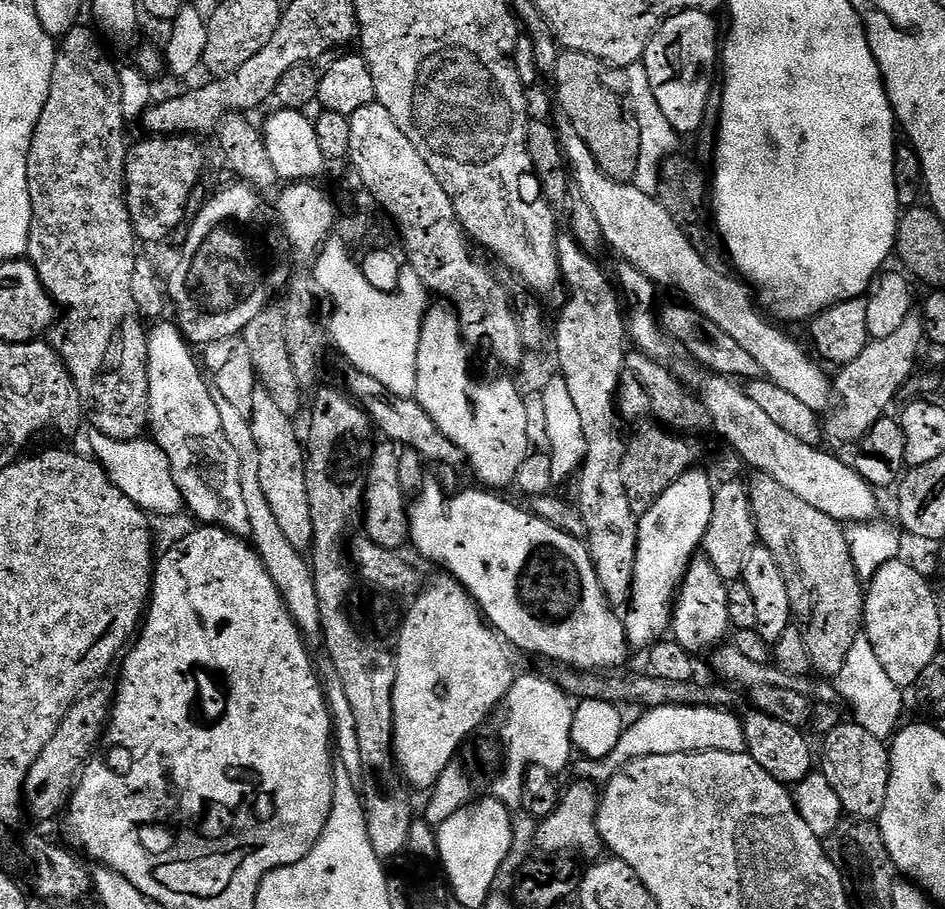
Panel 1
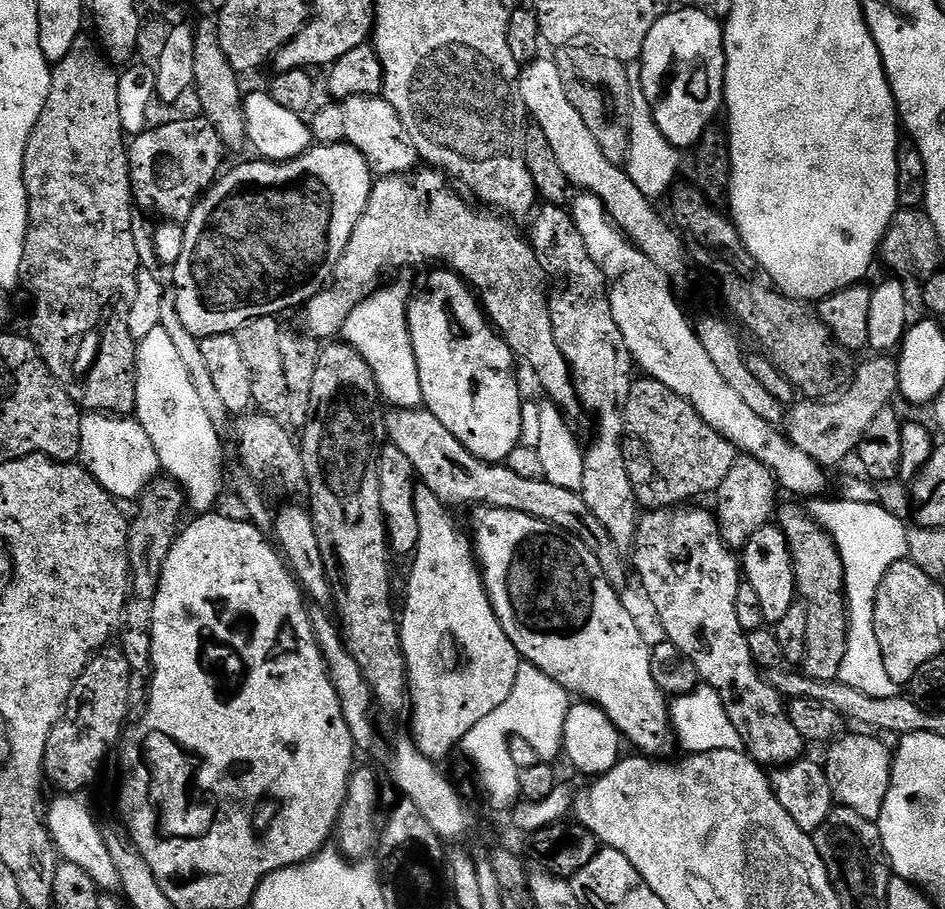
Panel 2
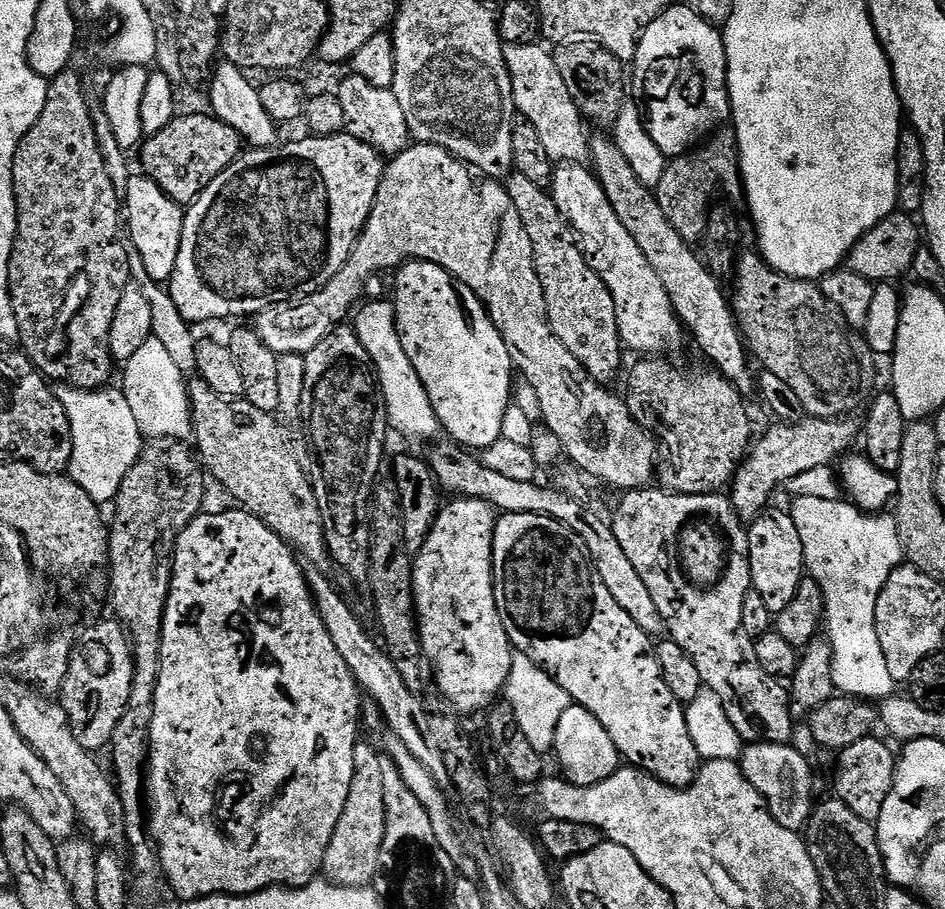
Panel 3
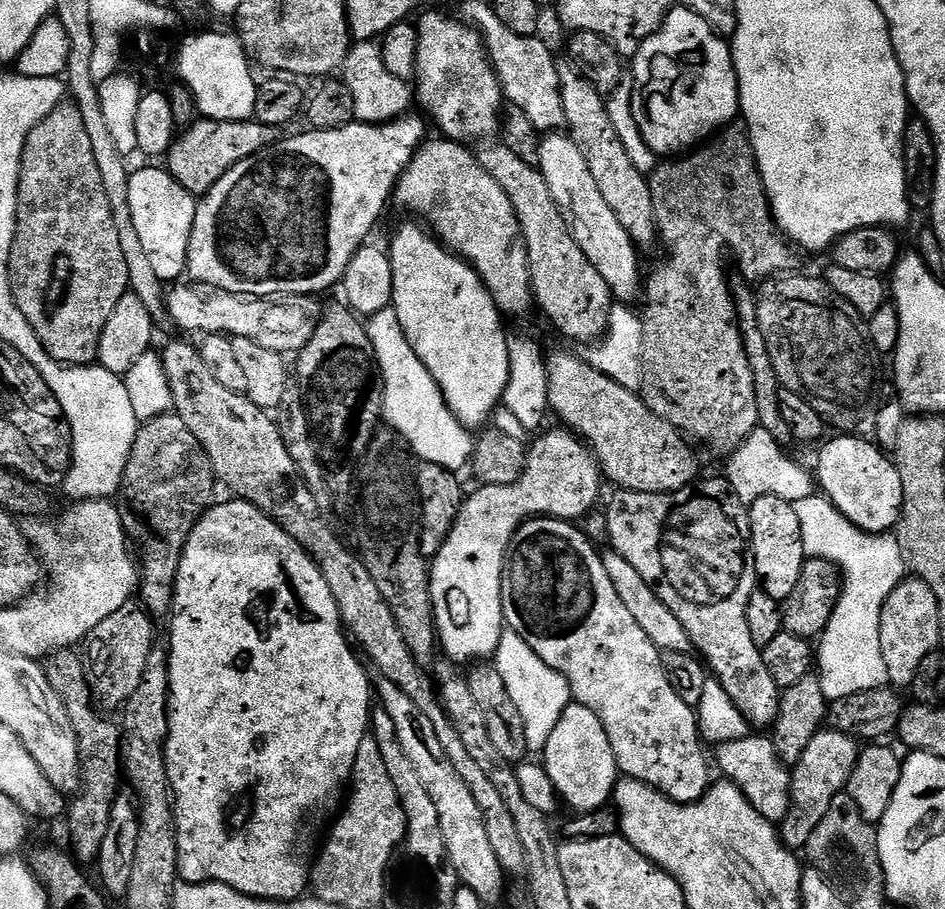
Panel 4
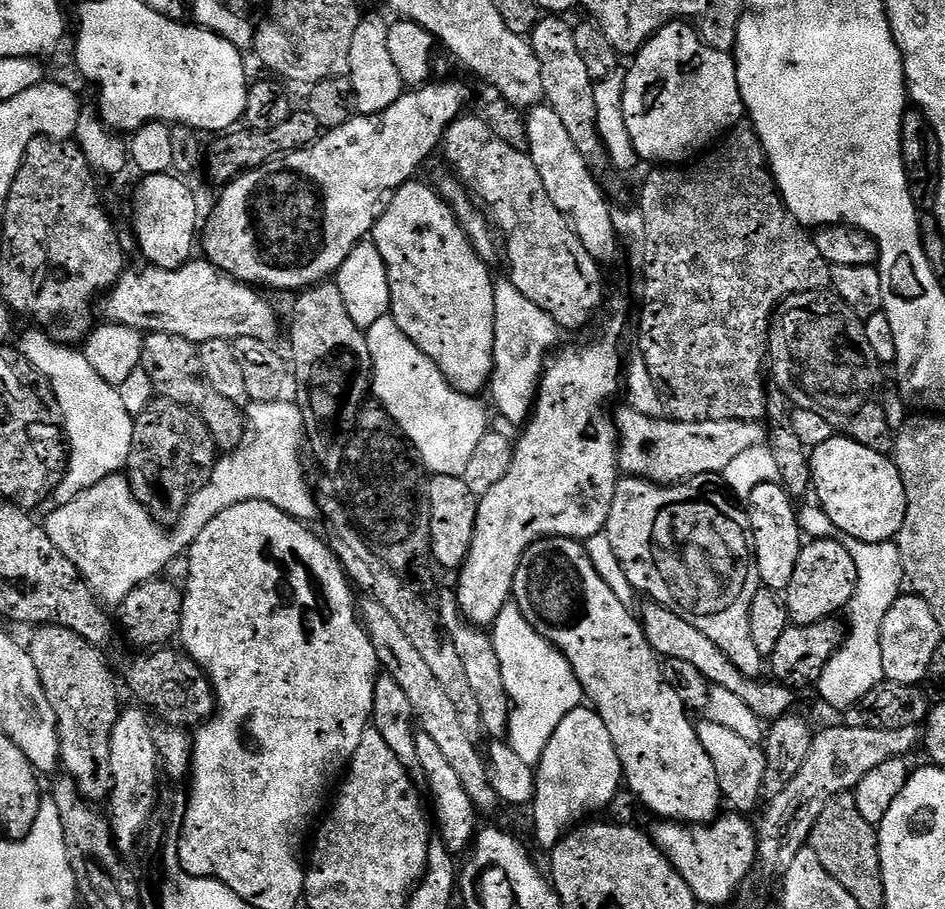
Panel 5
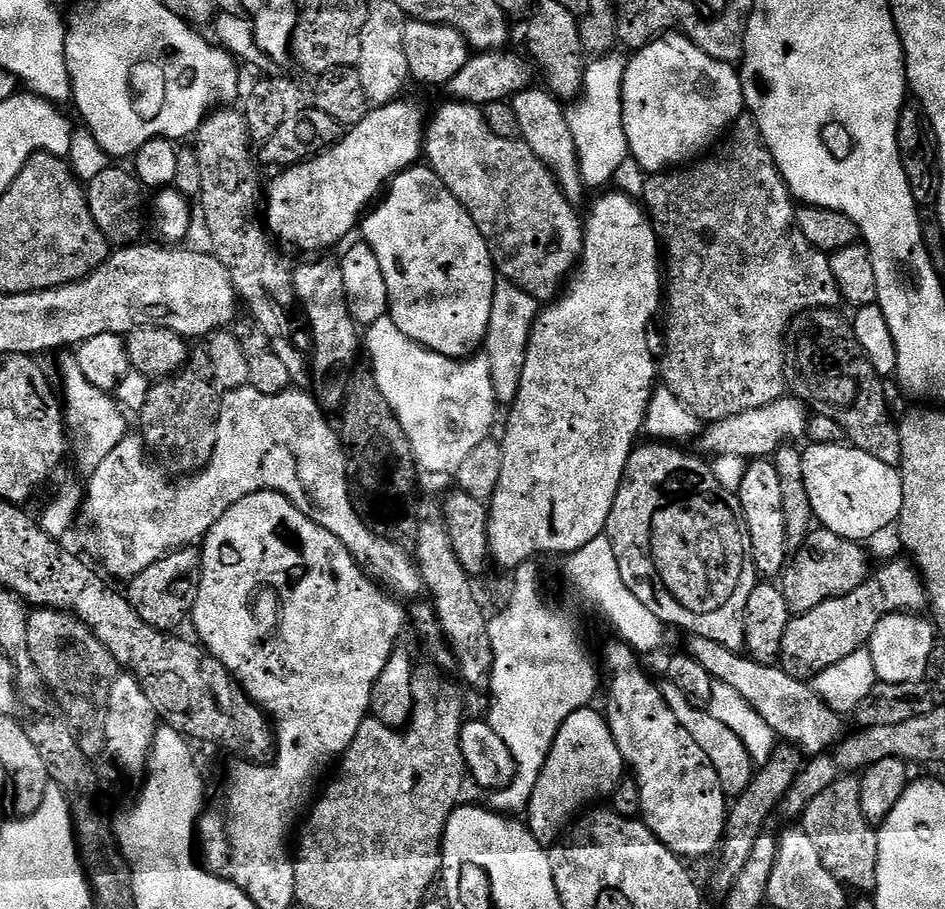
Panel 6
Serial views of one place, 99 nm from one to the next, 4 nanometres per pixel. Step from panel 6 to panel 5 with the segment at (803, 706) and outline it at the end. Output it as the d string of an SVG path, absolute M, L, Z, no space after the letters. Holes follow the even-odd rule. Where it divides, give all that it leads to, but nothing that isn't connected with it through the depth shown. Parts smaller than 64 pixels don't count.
M644 602L640 612L638 608L638 619L644 628L646 642L655 650L657 656L664 660L679 658L681 662L693 665L712 687L725 687L726 690L730 690L731 694L736 694L750 710L754 710L754 714L759 716L761 721L771 722L787 716L793 711L793 689L784 684L777 684L771 678L753 678L742 674L742 670L738 670L738 666L734 666L734 662L730 662L730 658L726 658L726 654L722 654L722 650L718 650L718 645L711 638L706 638L706 634L702 634L702 630L690 626L690 622L686 622L686 618L678 618L678 614L674 614L674 610L661 604Z

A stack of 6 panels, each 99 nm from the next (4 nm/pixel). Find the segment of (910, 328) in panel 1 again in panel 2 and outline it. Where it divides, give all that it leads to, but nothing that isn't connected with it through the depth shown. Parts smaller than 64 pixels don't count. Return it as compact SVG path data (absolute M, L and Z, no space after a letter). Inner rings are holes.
M884 354L870 358L872 359L857 367L851 383L834 399L800 400L787 413L788 440L823 468L836 466L849 455L852 456L872 422L893 403L892 398L896 398L899 393L900 373L897 361Z

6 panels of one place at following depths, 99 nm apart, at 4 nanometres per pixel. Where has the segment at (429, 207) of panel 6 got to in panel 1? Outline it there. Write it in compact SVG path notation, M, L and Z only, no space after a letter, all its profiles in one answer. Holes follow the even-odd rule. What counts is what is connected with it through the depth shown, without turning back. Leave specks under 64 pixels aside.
M436 302L424 314L414 399L440 427L442 433L464 452L467 467L476 471L481 485L504 490L516 479L518 468L530 454L528 448L528 408L517 381L479 380L472 373L468 348L456 313L444 302Z

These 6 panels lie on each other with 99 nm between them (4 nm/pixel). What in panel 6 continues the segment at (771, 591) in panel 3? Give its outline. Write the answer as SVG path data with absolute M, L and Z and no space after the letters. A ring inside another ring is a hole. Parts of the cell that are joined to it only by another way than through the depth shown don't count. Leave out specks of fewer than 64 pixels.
M768 458L751 461L738 495L750 534L756 571L764 578L779 577L790 559L790 549L786 542L786 514L782 514L782 486L775 463Z

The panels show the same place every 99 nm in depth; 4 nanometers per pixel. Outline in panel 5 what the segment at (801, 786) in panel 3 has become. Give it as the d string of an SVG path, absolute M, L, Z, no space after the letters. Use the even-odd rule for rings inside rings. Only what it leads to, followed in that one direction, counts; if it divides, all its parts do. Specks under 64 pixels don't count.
M707 718L701 720L696 724L696 733L702 742L702 750L706 750L706 754L710 754L710 762L714 762L714 774L718 774L721 797L727 807L728 804L732 807L729 809L740 814L752 814L756 807L761 807L764 796L766 758L763 747L746 742L746 738L734 734L734 730L726 730L726 726L718 726L718 722Z

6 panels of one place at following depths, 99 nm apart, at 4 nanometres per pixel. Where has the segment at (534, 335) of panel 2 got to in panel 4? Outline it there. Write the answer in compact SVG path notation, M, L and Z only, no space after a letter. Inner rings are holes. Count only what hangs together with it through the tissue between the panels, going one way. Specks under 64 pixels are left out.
M439 138L440 140L429 139L427 142L420 145L420 149L414 154L412 161L406 166L406 170L400 175L400 181L394 189L394 204L397 204L400 208L405 208L408 212L413 212L417 221L423 222L430 229L433 236L448 249L449 252L453 252L456 256L459 256L461 260L465 260L475 272L477 272L482 278L482 282L486 286L486 290L494 298L496 307L500 309L501 313L505 317L508 316L524 316L528 311L533 311L534 297L532 295L532 279L530 278L530 272L528 270L528 251L524 246L524 235L520 230L520 223L516 218L516 211L514 210L510 198L500 186L498 182L494 182L494 178L490 178L489 174L477 160L475 155L472 156L467 152L463 143L449 140L447 138ZM191 287L176 288L173 292L171 289L166 296L167 319L172 319L182 331L250 338L250 342L258 342L258 346L266 346L266 350L281 354L298 354L303 350L306 342L314 338L314 330L322 315L322 304L319 304L316 296L286 296L275 300ZM556 352L547 357L548 365L548 407L551 415L561 420L563 427L573 436L580 437L596 458L605 481L617 484L617 489L626 492L677 492L689 487L701 475L700 464L696 461L697 449L670 422L658 418L647 408L639 395L606 378L594 366L590 366L579 355L567 356Z

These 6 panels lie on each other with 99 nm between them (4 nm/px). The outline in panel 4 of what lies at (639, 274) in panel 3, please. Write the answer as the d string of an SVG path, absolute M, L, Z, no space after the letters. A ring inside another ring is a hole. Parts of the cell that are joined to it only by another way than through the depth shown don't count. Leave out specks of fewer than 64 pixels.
M552 132L545 135L539 141L537 167L546 178L551 197L561 211L569 216L573 236L587 261L602 275L617 301L631 301L631 296L638 290L638 249L603 200L591 177L590 166L579 153L578 146L565 133Z

